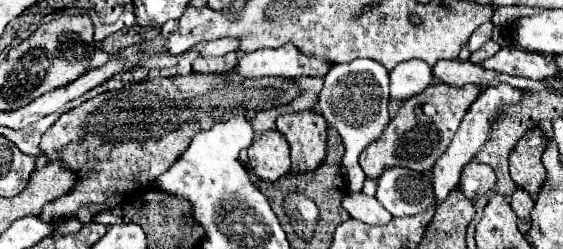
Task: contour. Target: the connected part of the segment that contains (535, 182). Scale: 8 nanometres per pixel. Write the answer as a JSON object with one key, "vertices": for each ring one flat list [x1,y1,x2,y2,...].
{"vertices":[[541,128,529,130,525,138,515,146,509,164,511,164,511,178,527,190,531,196,539,194,543,188,543,182,547,180,547,170,541,162,541,154,545,152,547,136]]}

